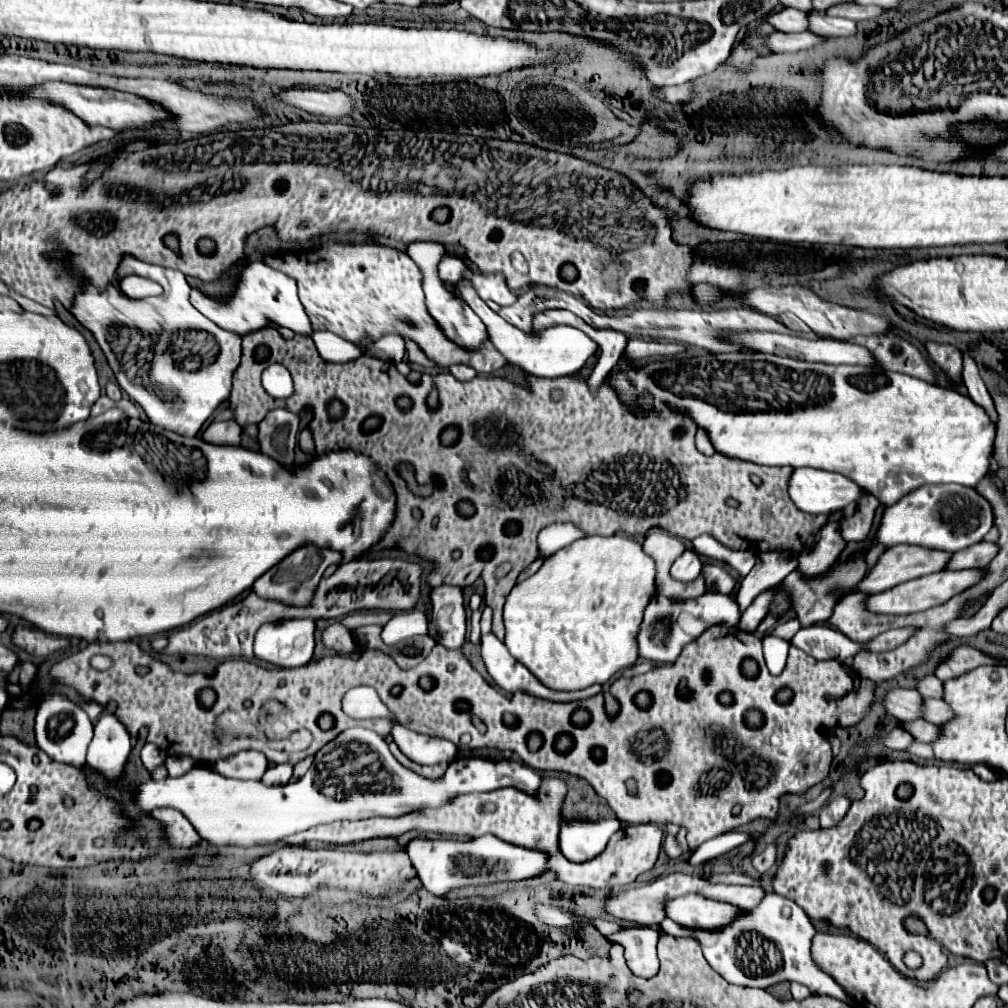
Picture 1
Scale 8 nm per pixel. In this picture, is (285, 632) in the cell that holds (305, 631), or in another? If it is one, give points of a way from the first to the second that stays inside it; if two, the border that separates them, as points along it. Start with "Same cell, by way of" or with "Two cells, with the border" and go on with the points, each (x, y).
Same cell, by way of (295, 632)

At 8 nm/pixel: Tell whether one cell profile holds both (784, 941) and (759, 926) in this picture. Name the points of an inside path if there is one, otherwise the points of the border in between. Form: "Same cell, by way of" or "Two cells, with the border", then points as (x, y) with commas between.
Same cell, by way of (773, 932)

